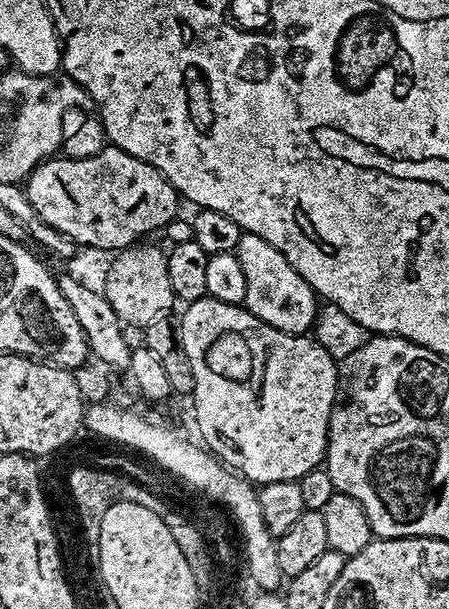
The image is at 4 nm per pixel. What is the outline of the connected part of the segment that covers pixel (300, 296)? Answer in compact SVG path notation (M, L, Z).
M246 232L240 233L233 253L238 256L241 272L245 274L243 306L246 310L281 332L306 335L315 324L317 295L311 285L291 267L289 260L285 260L285 256L281 256L273 244L261 240L261 236Z

